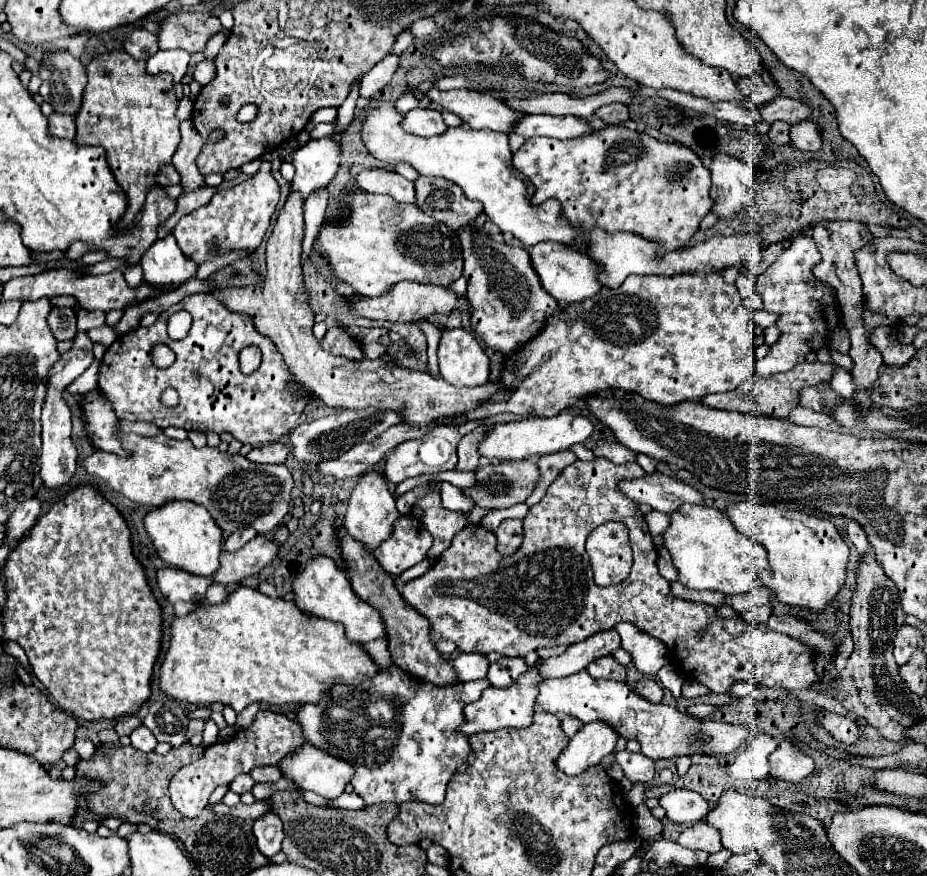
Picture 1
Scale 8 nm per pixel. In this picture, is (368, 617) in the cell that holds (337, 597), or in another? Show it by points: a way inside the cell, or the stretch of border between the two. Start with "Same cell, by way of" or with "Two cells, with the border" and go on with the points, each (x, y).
Same cell, by way of (352, 609)

